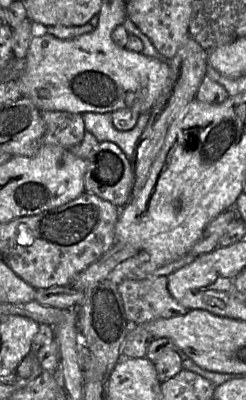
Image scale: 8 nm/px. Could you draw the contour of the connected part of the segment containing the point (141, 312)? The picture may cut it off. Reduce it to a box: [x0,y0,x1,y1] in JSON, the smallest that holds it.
[118,276,187,325]

